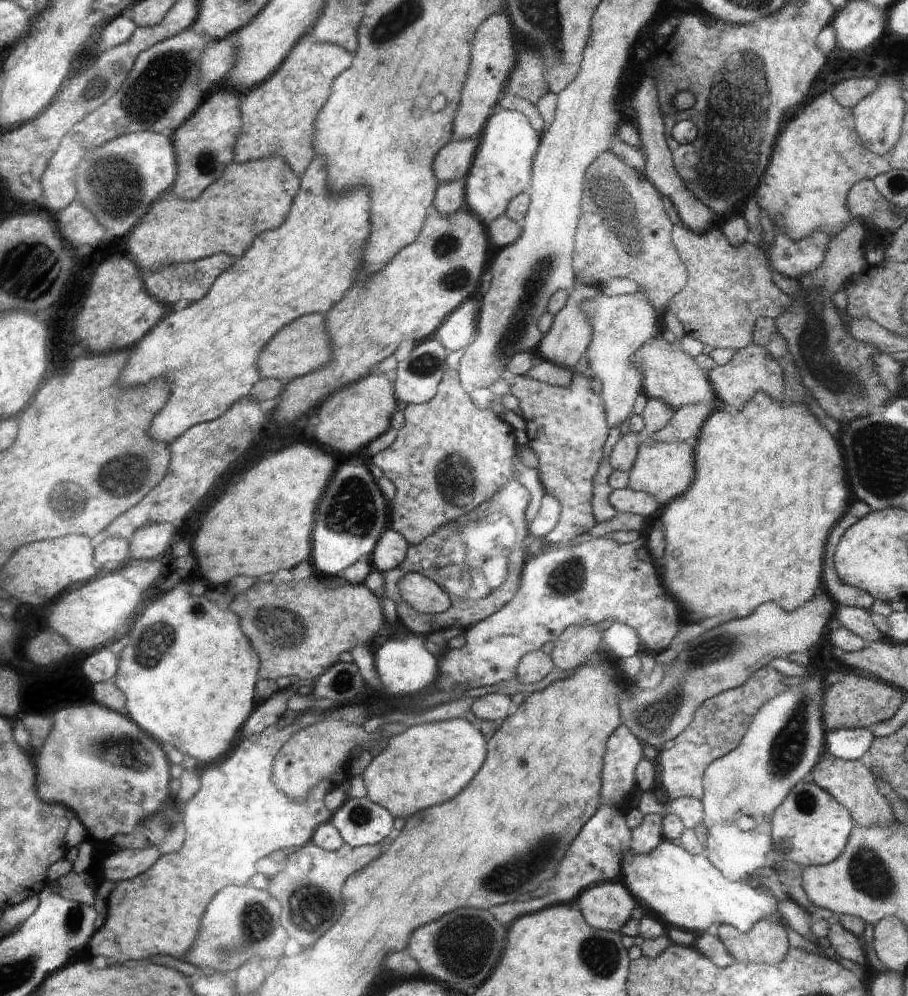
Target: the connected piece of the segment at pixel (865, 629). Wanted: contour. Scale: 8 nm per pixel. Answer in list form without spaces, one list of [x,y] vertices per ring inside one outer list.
[[[838,605],[834,610],[832,618],[836,618],[842,624],[842,627],[847,628],[850,632],[854,632],[854,634],[858,634],[864,640],[879,641],[882,639],[882,636],[874,628],[870,616],[871,612],[868,614],[866,610],[860,607]]]

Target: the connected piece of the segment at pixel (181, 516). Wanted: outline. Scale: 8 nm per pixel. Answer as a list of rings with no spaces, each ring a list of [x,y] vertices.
[[[249,396],[236,402],[223,417],[193,426],[177,438],[171,446],[173,459],[170,473],[139,505],[118,517],[109,526],[105,537],[120,535],[132,541],[138,529],[143,526],[154,523],[176,524],[176,520],[184,520],[264,428],[266,412],[260,407],[260,402]]]

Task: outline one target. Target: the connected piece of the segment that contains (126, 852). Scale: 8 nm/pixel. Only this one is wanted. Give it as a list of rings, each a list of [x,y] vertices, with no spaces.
[[[154,844],[143,849],[116,849],[116,852],[106,856],[102,872],[106,879],[112,882],[136,878],[148,872],[162,858],[160,850],[161,848]]]

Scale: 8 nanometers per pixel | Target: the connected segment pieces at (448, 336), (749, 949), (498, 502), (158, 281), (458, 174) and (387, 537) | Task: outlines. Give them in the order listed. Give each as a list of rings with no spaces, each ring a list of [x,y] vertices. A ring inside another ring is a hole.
[[[468,300],[464,302],[464,306],[460,306],[460,310],[456,310],[456,314],[452,314],[452,318],[448,318],[448,322],[444,322],[444,326],[440,326],[438,338],[448,353],[465,349],[473,341],[476,336],[474,320],[478,318],[478,308],[480,304],[476,300]]]
[[[764,918],[750,932],[738,931],[735,926],[729,924],[719,925],[714,930],[718,932],[718,939],[722,940],[727,951],[730,952],[736,962],[778,964],[787,958],[788,940],[786,940],[786,932],[784,932],[782,924],[775,918]]]
[[[515,477],[508,480],[506,486],[502,486],[498,494],[492,496],[486,504],[482,504],[478,510],[486,516],[492,512],[504,514],[512,520],[514,526],[528,526],[526,524],[526,508],[530,504],[530,492],[516,480]]]
[[[218,254],[212,258],[204,258],[200,262],[182,263],[172,265],[168,270],[160,270],[160,272],[148,272],[145,274],[147,289],[154,295],[158,296],[162,302],[167,305],[174,306],[182,300],[188,300],[190,304],[194,304],[203,300],[211,292],[215,282],[226,273],[226,270],[236,264],[236,258],[230,254]]]
[[[480,136],[467,140],[451,139],[435,156],[433,169],[440,182],[466,178],[477,153]]]
[[[388,530],[388,534],[383,534],[383,536],[384,538],[380,538],[380,546],[376,546],[372,564],[377,570],[388,571],[402,564],[409,544],[399,532],[394,532],[394,530]]]

